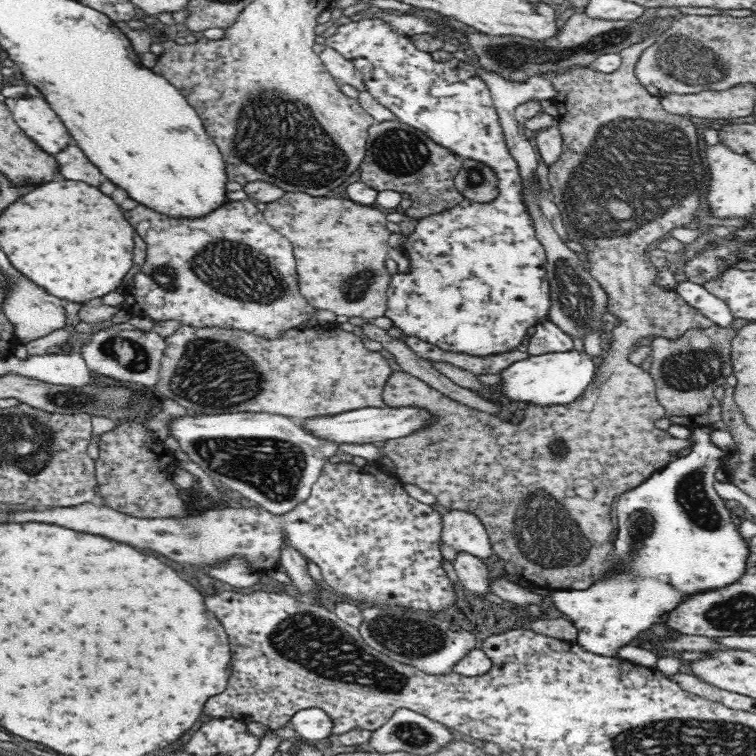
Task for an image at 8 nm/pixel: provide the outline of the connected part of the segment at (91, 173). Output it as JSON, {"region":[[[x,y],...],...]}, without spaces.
{"region":[[[66,146],[58,154],[54,154],[54,158],[58,162],[60,174],[68,180],[82,180],[92,186],[98,186],[104,180],[100,170],[82,154],[78,146]]]}

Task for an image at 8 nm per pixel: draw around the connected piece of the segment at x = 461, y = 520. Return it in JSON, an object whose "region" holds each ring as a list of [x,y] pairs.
{"region":[[[444,512],[444,540],[458,554],[488,560],[494,550],[484,526],[466,512]]]}

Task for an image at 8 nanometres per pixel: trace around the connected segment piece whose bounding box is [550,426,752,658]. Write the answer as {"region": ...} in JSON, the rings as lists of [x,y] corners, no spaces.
{"region":[[[716,426],[696,428],[692,440],[696,440],[698,446],[690,454],[672,460],[660,470],[654,470],[644,482],[622,494],[614,504],[614,514],[618,520],[614,524],[618,530],[614,540],[614,562],[610,562],[614,566],[602,574],[602,578],[594,578],[586,590],[550,590],[550,600],[554,600],[556,608],[564,612],[578,628],[576,644],[584,650],[616,658],[616,652],[622,646],[632,644],[640,632],[652,628],[654,624],[666,624],[668,616],[684,606],[684,602],[702,594],[726,590],[746,578],[752,556],[750,540],[740,534],[740,526],[732,522],[732,516],[724,504],[726,500],[722,500],[714,490],[714,474],[720,468],[720,456],[724,454],[710,442],[710,430],[714,428]]]}

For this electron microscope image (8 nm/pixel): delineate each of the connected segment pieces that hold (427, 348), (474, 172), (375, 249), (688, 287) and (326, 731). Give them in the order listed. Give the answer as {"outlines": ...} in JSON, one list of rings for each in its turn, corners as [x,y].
{"outlines":[[[[400,338],[402,344],[406,344],[412,354],[428,364],[450,364],[450,366],[456,366],[456,368],[462,368],[462,370],[468,370],[468,372],[474,372],[474,374],[504,374],[506,370],[510,370],[516,362],[522,362],[526,360],[530,354],[524,354],[524,352],[518,352],[514,350],[512,354],[500,354],[496,358],[472,358],[472,356],[466,356],[466,354],[448,354],[448,352],[442,352],[442,350],[436,350],[434,346],[426,344],[426,342],[420,342],[418,338]]],[[[464,160],[464,168],[456,176],[454,186],[464,200],[478,202],[480,206],[488,206],[500,196],[500,186],[492,170],[472,160]]],[[[284,194],[274,204],[264,208],[264,216],[268,226],[282,234],[290,244],[294,244],[294,254],[298,260],[298,274],[300,274],[300,290],[302,296],[322,312],[334,312],[336,316],[348,318],[378,318],[384,316],[388,308],[388,288],[390,288],[390,272],[386,270],[384,262],[388,260],[388,218],[376,208],[358,206],[352,200],[338,200],[338,198],[312,198],[308,194]]],[[[686,280],[686,282],[678,282],[676,294],[678,294],[690,308],[696,308],[696,310],[700,310],[704,316],[708,316],[716,326],[726,328],[726,326],[732,322],[732,318],[734,318],[734,314],[730,312],[728,304],[724,304],[722,300],[716,300],[716,298],[706,290],[706,286],[690,284],[688,280]]],[[[308,708],[296,712],[290,718],[290,726],[296,730],[296,738],[300,740],[324,740],[332,734],[332,720],[320,708]]]]}

